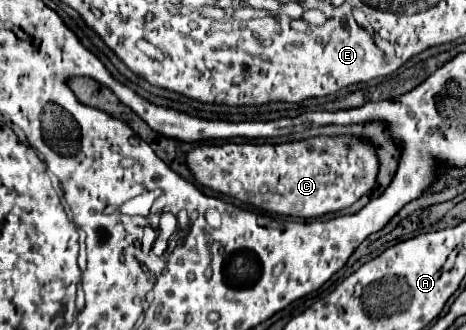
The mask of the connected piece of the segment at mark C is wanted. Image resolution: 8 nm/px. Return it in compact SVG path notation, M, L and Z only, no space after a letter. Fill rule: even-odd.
M316 136L286 144L206 144L186 154L186 166L194 174L198 184L218 194L236 198L254 208L296 218L318 218L352 206L360 196L370 192L378 172L378 160L372 142L358 140L354 136Z

